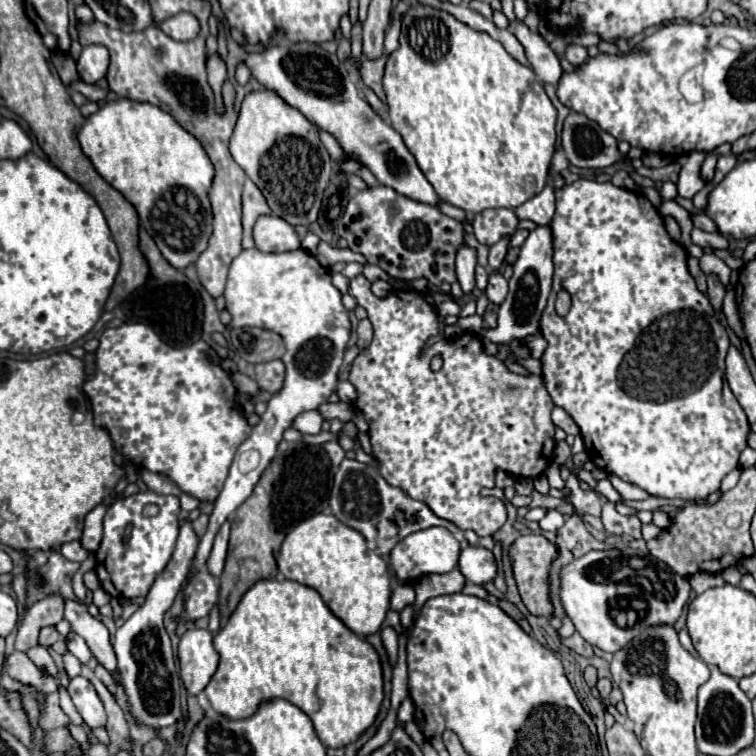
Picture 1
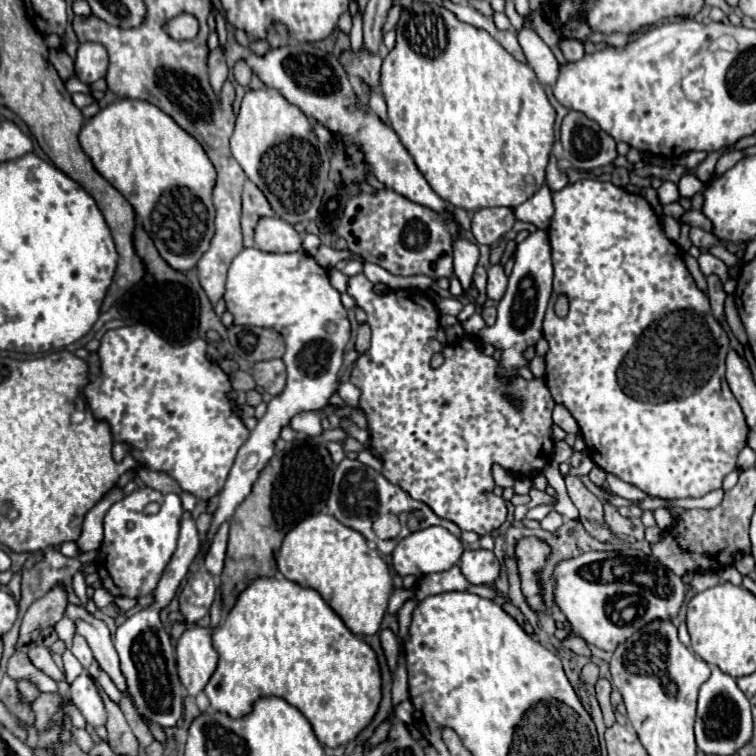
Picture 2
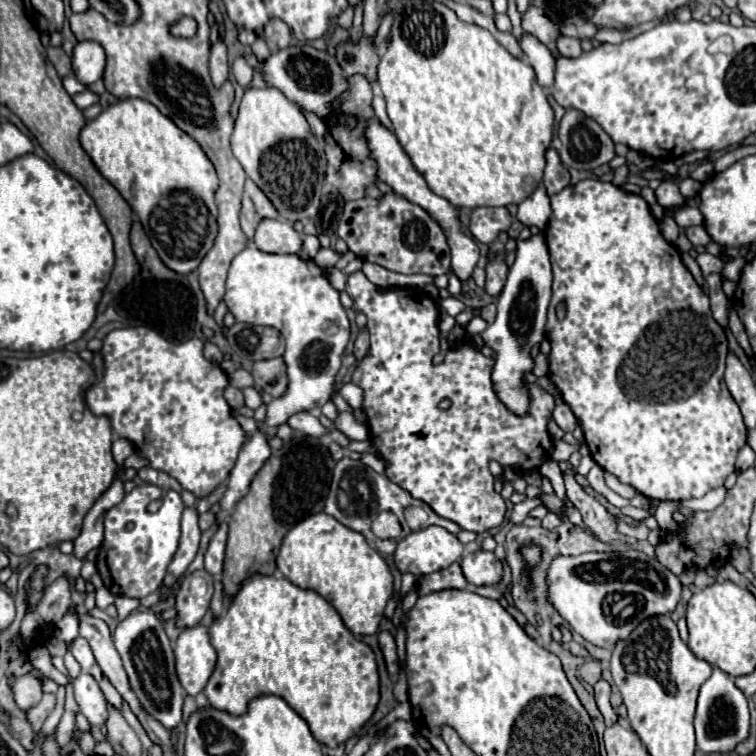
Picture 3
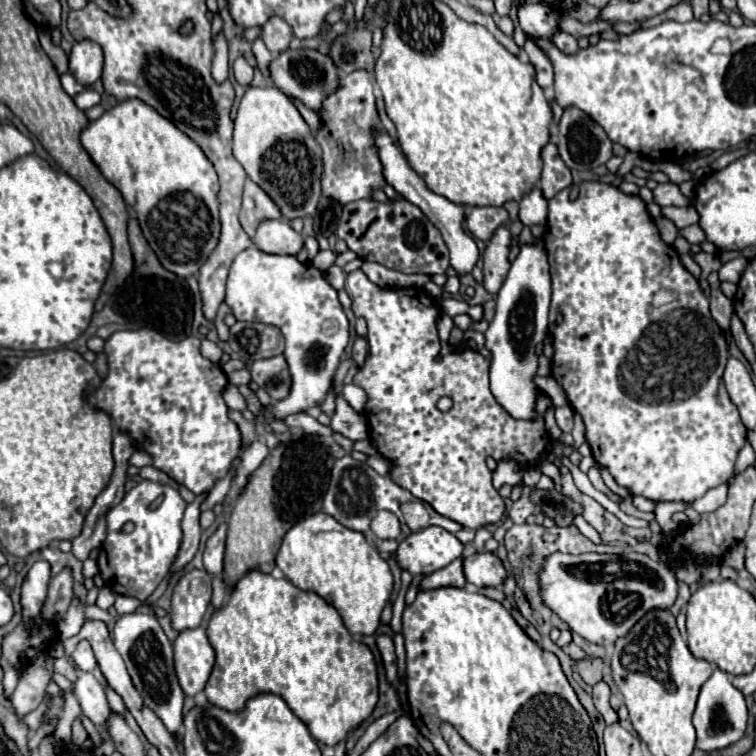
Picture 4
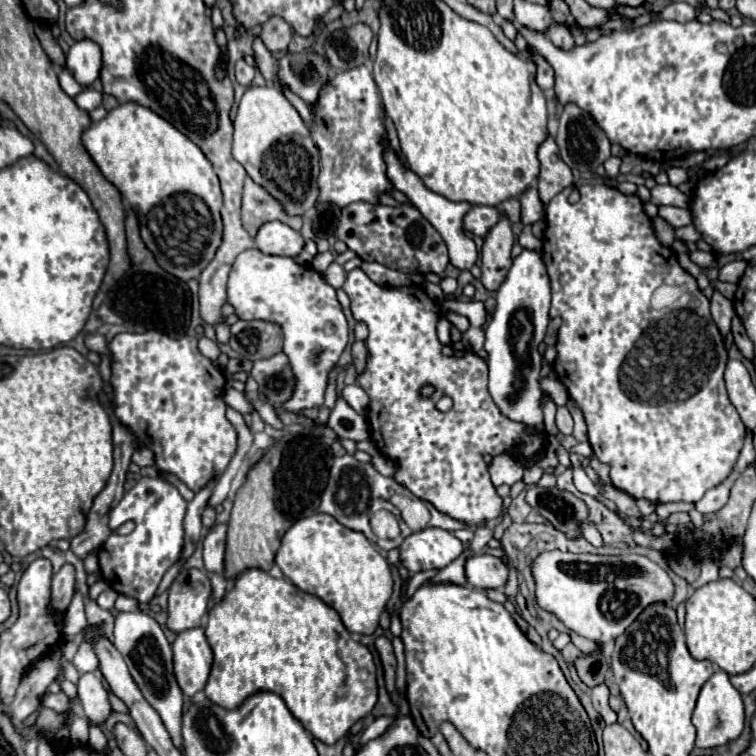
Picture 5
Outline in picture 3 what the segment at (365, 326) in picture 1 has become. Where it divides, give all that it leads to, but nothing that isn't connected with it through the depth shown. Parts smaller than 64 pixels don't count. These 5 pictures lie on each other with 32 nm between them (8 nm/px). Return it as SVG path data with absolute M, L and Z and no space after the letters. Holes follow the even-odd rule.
M362 328L354 342L354 356L360 360L368 352L368 328Z

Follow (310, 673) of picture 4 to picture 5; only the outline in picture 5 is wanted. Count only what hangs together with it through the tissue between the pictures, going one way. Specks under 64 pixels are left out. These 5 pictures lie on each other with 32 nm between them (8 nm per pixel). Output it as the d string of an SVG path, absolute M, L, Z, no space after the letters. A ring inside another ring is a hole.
M258 568L244 570L236 578L234 588L226 594L226 598L210 610L208 626L206 626L206 638L208 638L208 642L210 642L212 650L214 650L214 664L212 664L212 672L210 672L210 678L208 678L208 684L206 684L204 692L206 692L206 696L208 696L210 702L214 702L214 704L218 704L218 706L222 706L226 710L236 710L248 696L252 696L252 694L256 694L260 690L262 692L268 690L268 692L274 692L274 694L278 694L278 696L284 698L284 702L290 708L290 712L304 724L304 728L314 738L322 740L324 744L336 744L340 738L344 738L350 732L350 728L358 720L366 718L372 712L372 708L374 708L374 704L378 700L378 684L376 684L376 664L374 664L374 658L372 658L370 650L364 644L360 644L360 642L356 642L356 640L350 638L350 632L344 628L338 612L332 606L324 604L318 596L308 594L308 592L302 592L290 580L284 580L284 578L282 580L276 580L276 578L272 578L270 574L266 574L266 572L258 570Z

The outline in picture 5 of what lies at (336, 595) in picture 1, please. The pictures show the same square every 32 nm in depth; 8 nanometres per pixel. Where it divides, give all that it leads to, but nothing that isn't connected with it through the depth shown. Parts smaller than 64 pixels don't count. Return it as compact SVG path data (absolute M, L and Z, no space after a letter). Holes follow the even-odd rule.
M328 514L302 518L286 532L282 546L276 552L276 566L294 586L332 606L352 634L374 634L394 587L393 574L386 558L366 540L362 532L344 528Z

